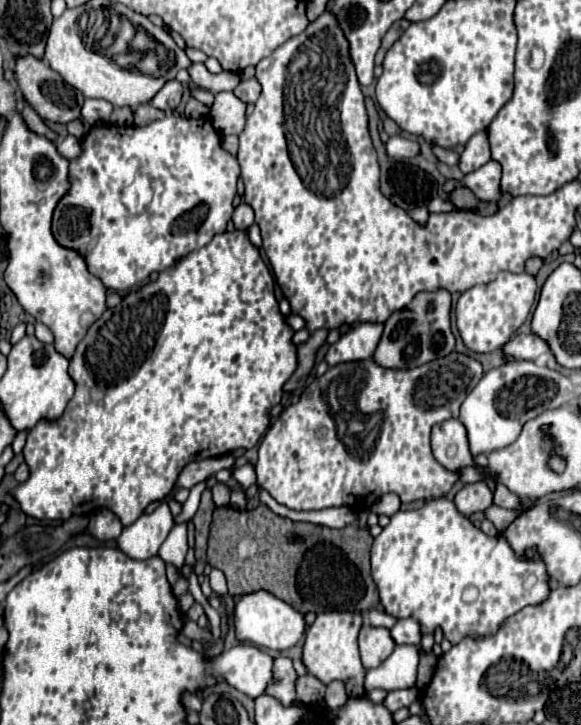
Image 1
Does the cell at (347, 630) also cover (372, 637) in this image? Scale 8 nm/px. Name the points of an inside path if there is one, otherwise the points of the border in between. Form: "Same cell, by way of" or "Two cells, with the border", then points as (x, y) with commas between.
Two cells, with the border (365, 621), (363, 623), (363, 626), (361, 627), (358, 636), (359, 653), (365, 671)

